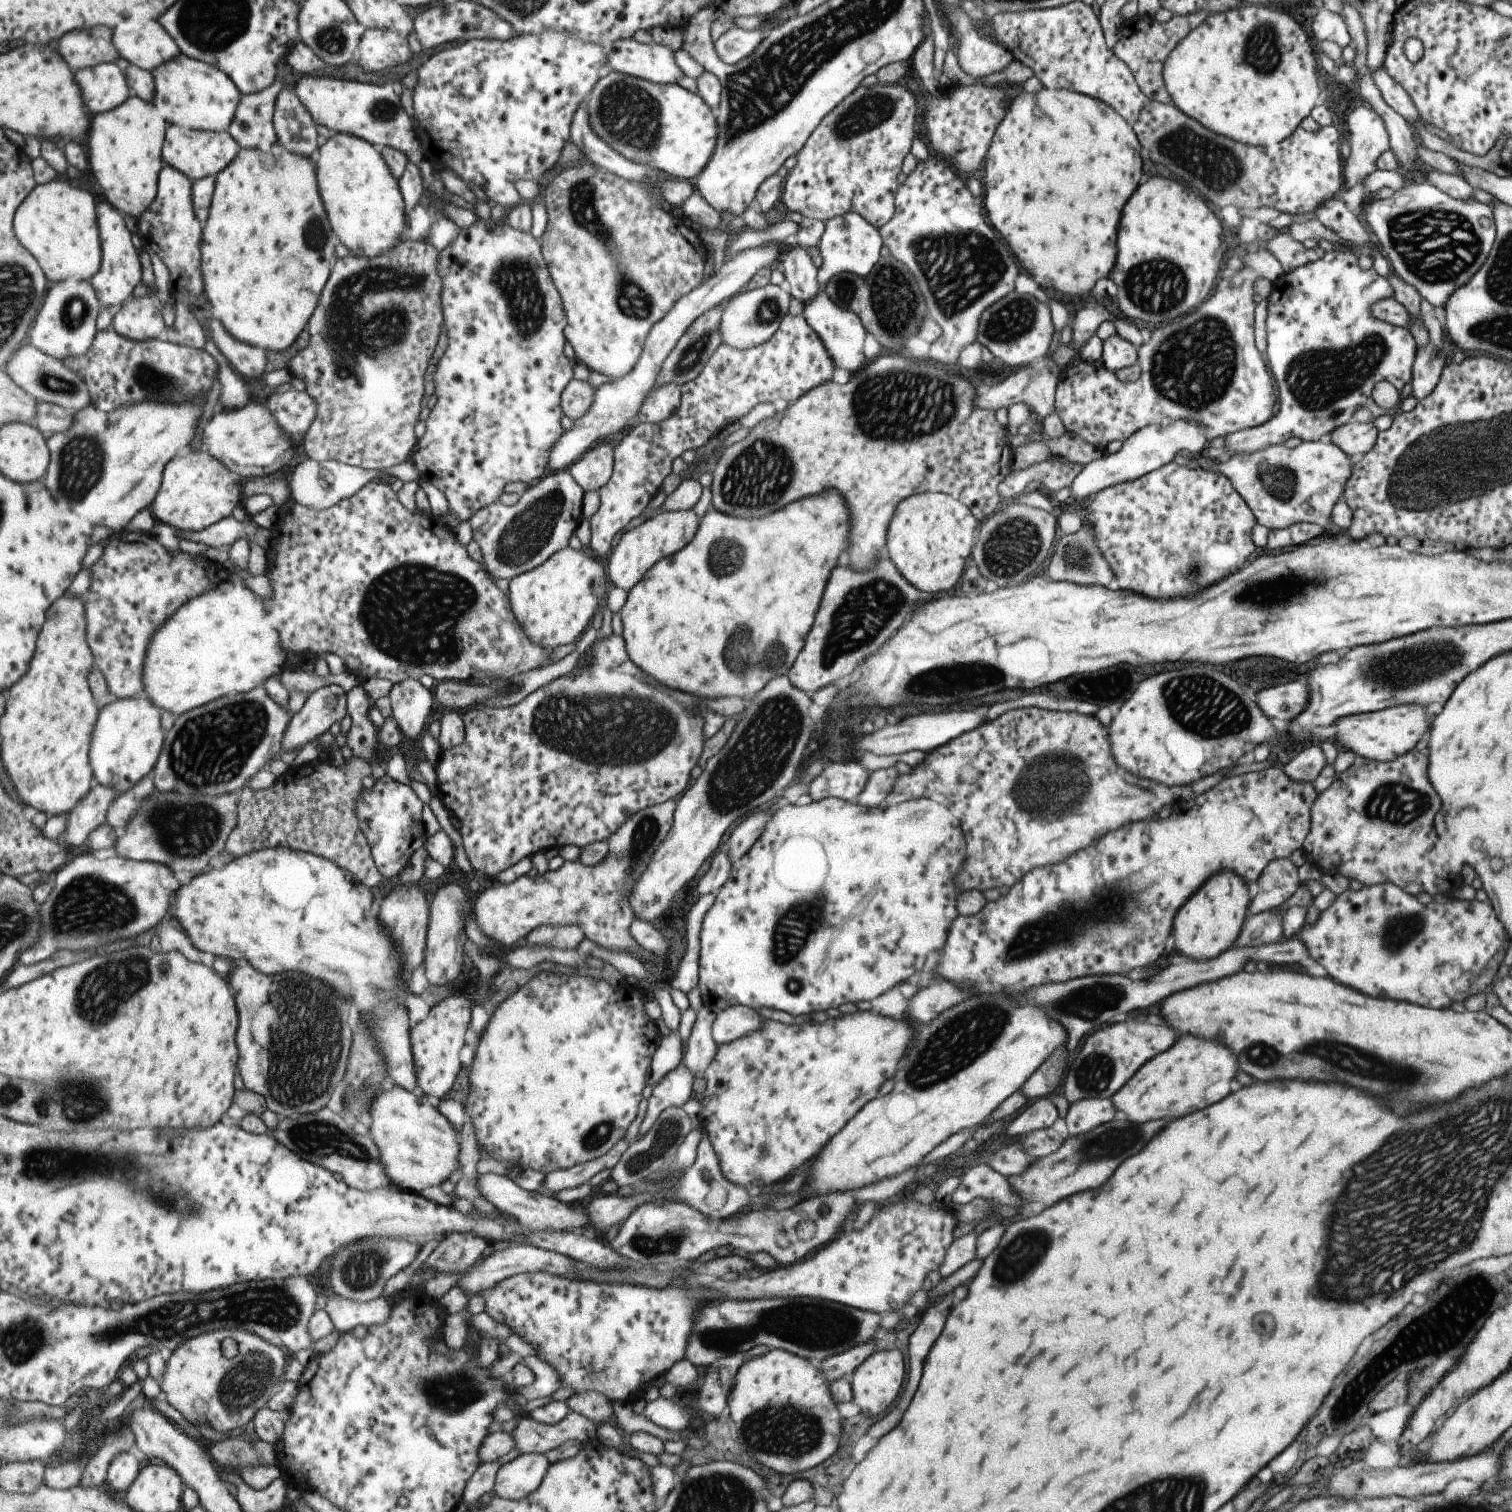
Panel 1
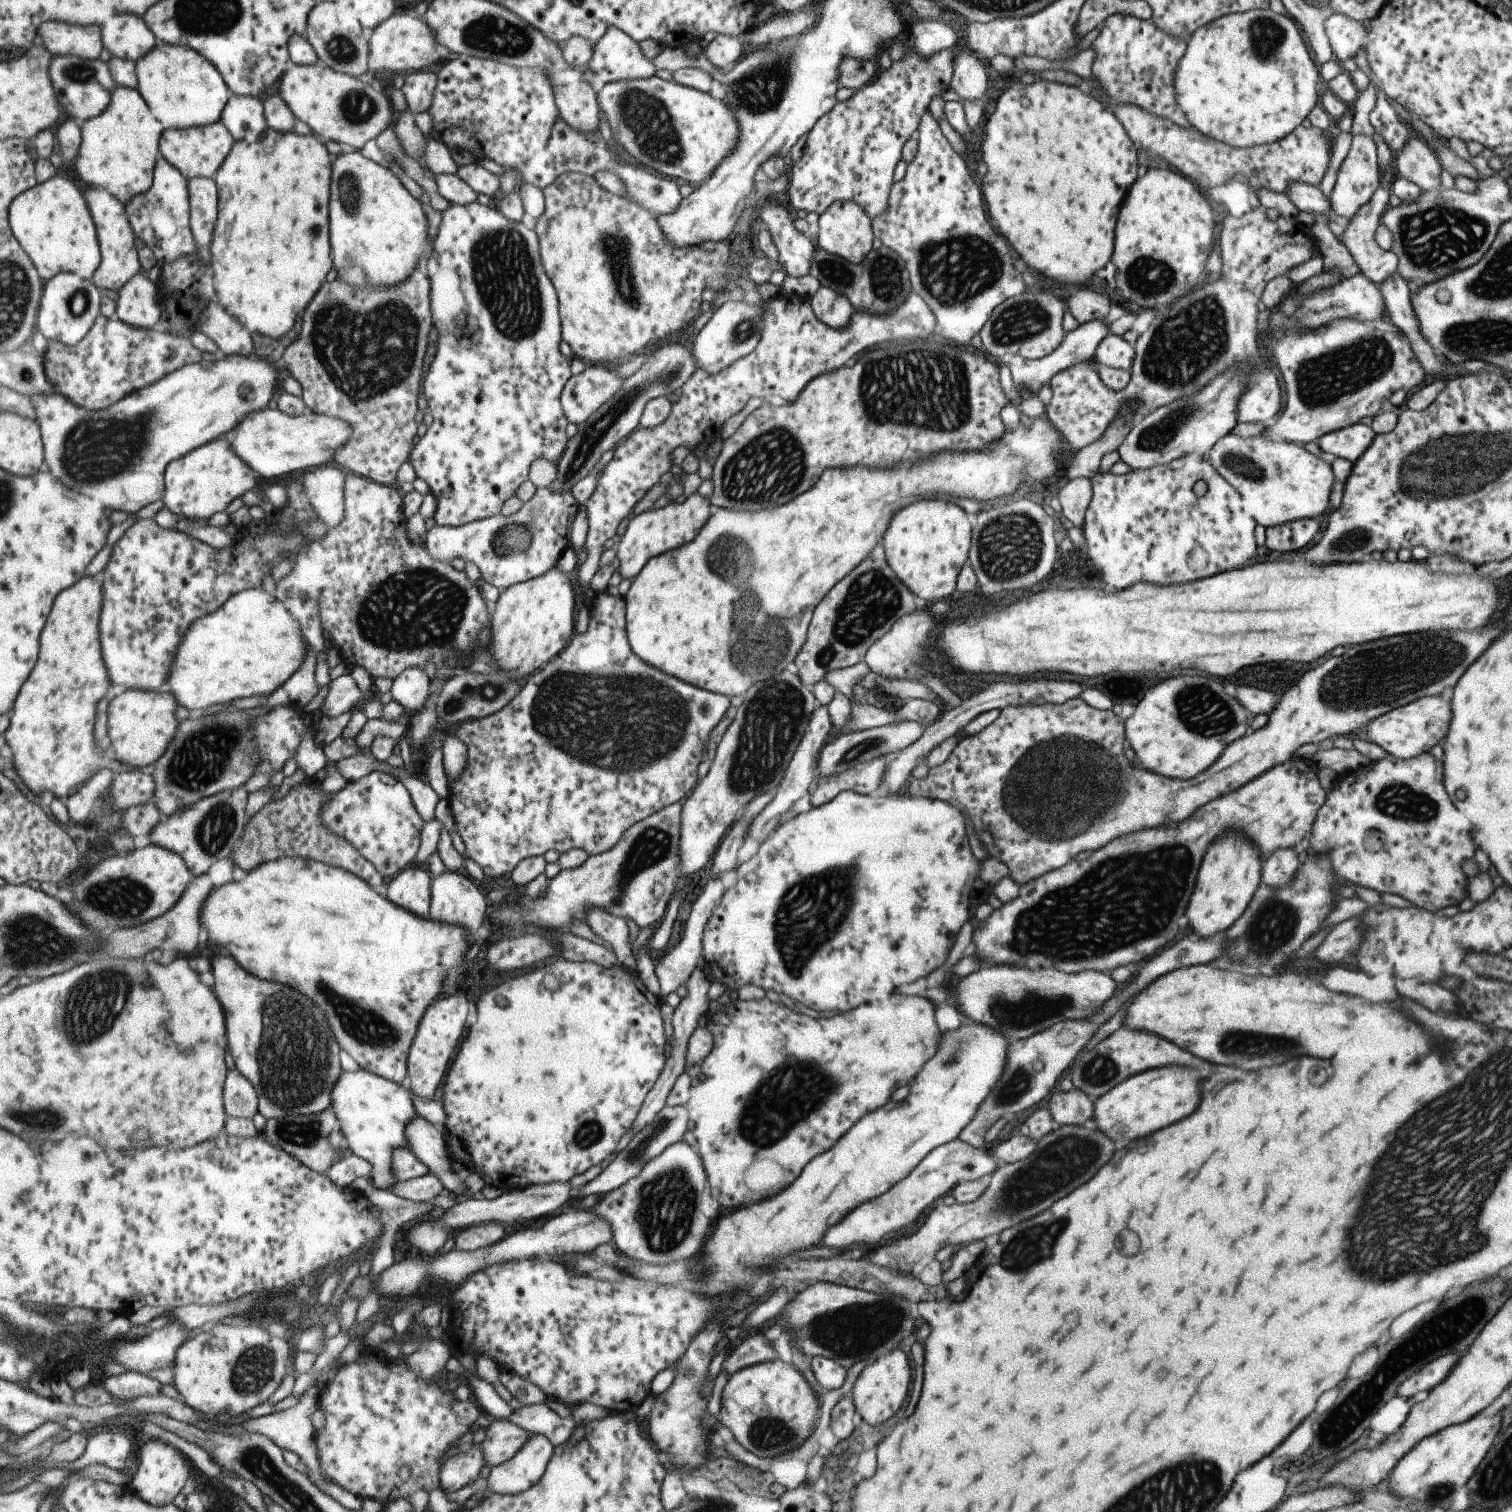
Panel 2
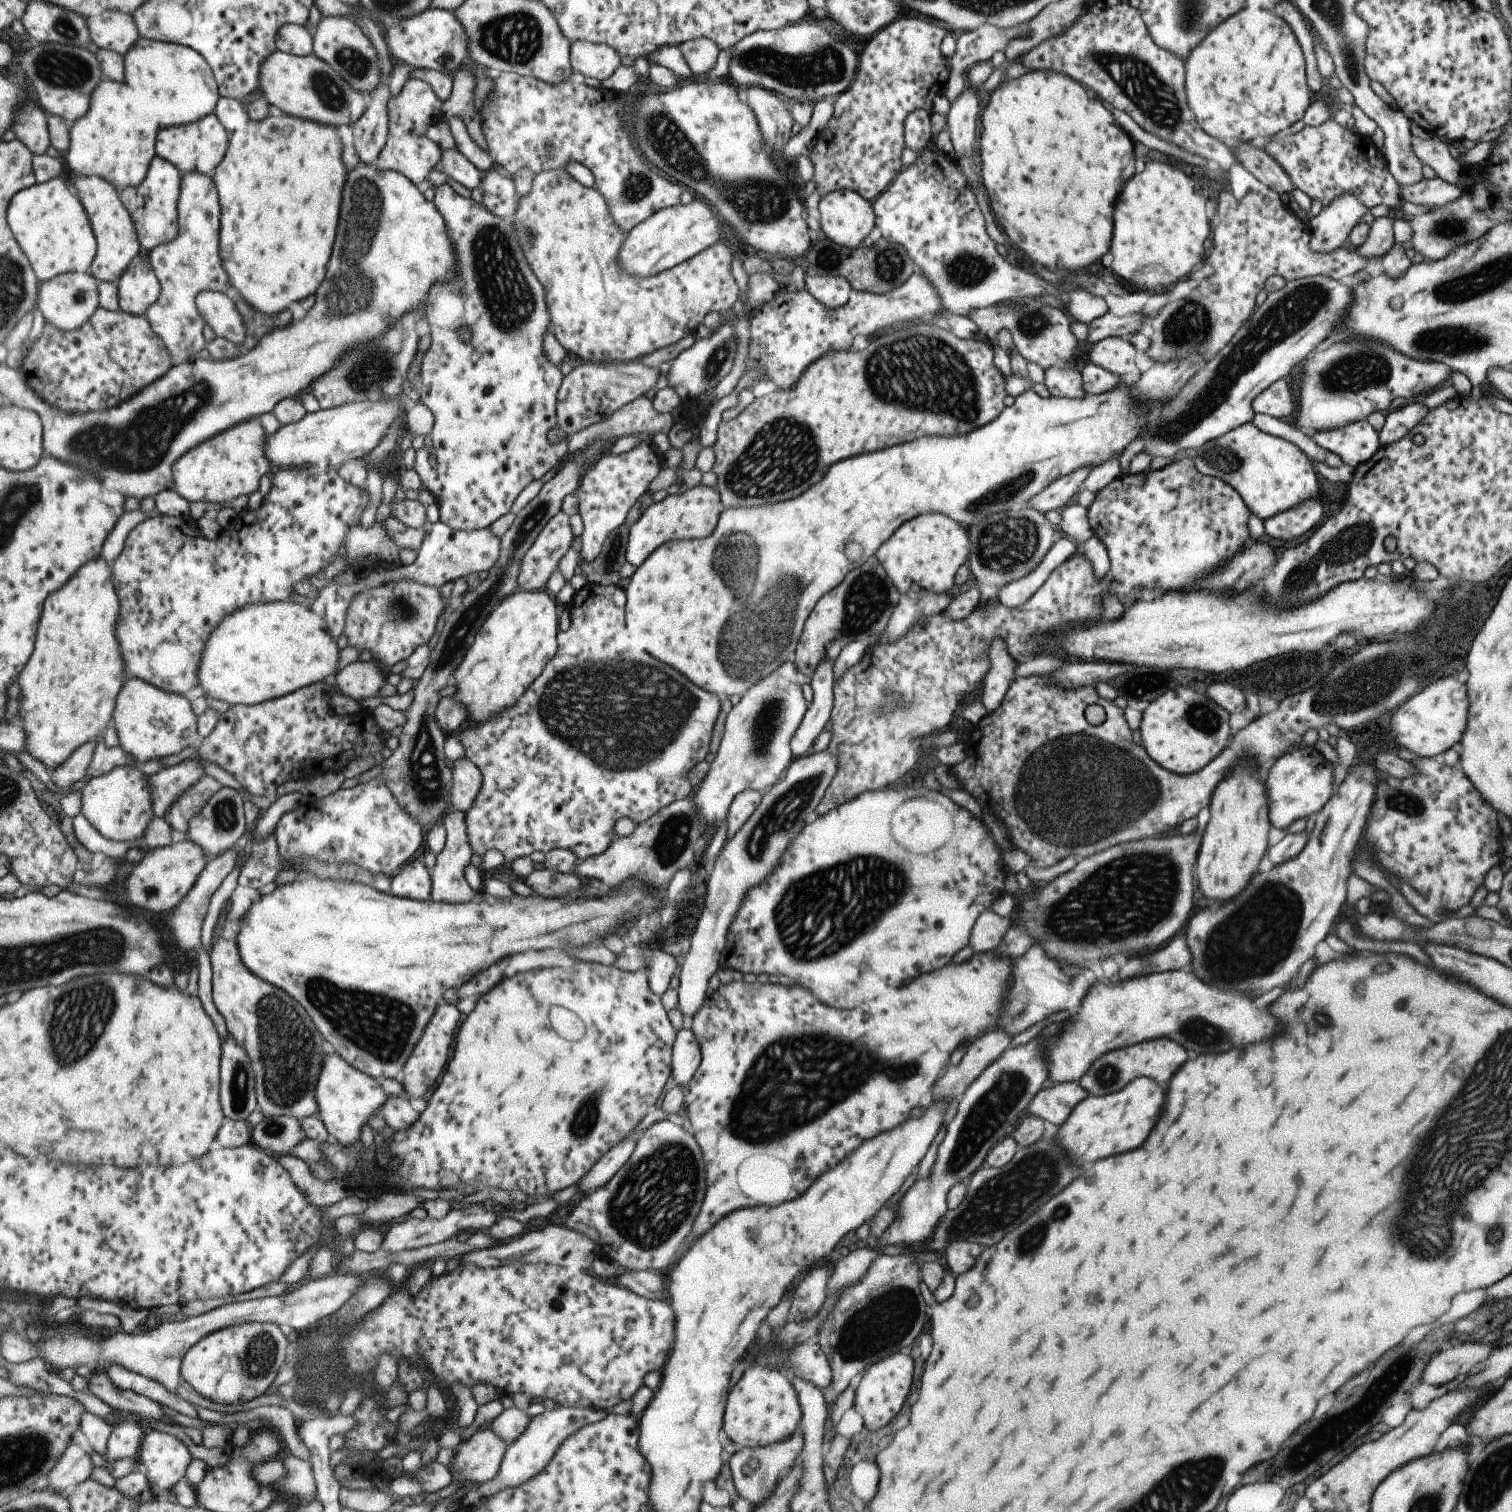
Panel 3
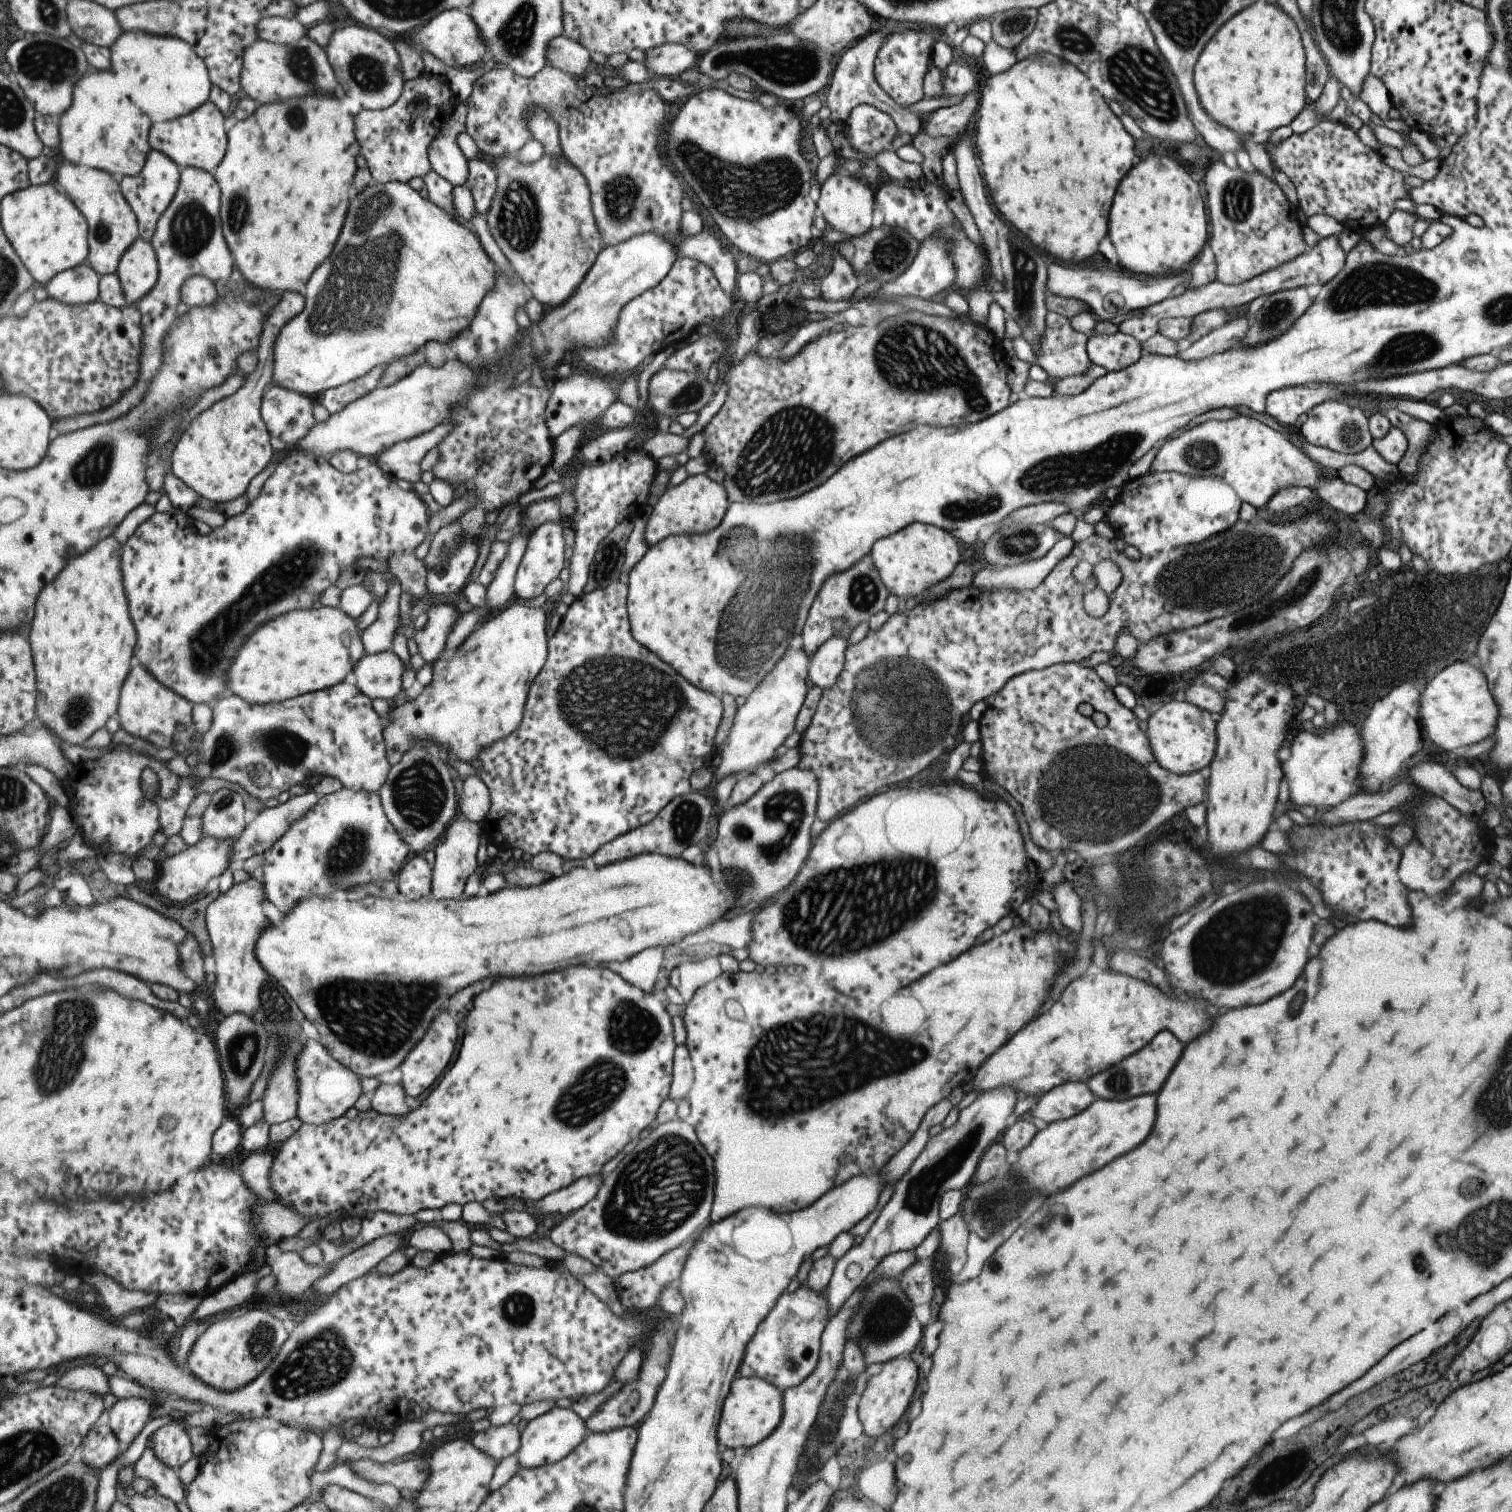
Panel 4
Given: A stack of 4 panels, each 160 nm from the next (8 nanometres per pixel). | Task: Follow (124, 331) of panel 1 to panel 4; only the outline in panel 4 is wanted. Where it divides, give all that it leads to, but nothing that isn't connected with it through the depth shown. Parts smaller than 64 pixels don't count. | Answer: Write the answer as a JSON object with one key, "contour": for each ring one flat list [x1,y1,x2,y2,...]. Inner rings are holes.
{"contour":[[141,235,139,240,135,241,122,256,117,273,126,292,128,306,136,306,138,302,141,301,143,297,146,297,158,284,160,275,158,251,155,250,152,241,145,240]]}

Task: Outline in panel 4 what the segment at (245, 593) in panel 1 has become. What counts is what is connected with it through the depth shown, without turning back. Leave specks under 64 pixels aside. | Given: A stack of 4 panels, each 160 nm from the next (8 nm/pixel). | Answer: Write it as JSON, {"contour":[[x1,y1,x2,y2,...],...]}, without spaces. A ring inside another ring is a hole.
{"contour":[[339,607,293,610,274,618,248,638,229,669,228,690,255,704,288,701,333,688,352,672,355,664,361,660,361,654,363,648,354,618,347,616]]}

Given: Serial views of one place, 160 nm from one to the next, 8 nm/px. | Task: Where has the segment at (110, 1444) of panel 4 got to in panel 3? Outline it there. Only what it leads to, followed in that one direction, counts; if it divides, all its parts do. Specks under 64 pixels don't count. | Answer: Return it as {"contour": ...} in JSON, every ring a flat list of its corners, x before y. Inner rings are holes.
{"contour":[[71,1444,67,1447,57,1466,49,1473,47,1482,43,1482,41,1485,47,1484,50,1486,50,1489,63,1492,63,1490,67,1490,67,1488,79,1486,86,1480,89,1480,91,1474,93,1474,93,1468,95,1468,95,1465,93,1460,91,1460,91,1454,85,1452,85,1450,77,1444]]}

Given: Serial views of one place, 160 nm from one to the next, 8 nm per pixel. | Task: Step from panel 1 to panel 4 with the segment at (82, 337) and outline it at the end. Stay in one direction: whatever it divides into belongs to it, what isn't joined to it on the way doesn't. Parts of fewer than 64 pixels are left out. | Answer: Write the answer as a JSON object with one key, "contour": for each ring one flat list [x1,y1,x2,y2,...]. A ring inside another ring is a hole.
{"contour":[[79,265,58,274,47,286,49,297,68,305,87,305,100,298,101,275,93,267]]}

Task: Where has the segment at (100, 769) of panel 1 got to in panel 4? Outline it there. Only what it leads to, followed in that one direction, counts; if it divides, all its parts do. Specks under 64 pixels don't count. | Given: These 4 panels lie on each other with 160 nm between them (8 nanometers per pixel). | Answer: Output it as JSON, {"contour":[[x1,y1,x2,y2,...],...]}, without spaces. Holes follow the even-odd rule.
{"contour":[[135,663,123,683,117,714,122,728,132,736,143,738,157,747,171,746,177,728,189,726,193,720,193,703,163,684,143,663]]}

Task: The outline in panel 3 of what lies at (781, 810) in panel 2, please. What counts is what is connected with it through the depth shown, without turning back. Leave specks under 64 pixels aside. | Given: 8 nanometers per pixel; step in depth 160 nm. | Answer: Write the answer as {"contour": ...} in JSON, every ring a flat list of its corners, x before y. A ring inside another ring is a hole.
{"contour":[[827,659,819,661,813,674,808,678,812,690,812,702,806,708,797,730,788,742,789,751,795,759,809,754,812,742,821,733,827,720,830,720,834,701,833,665,834,663]]}

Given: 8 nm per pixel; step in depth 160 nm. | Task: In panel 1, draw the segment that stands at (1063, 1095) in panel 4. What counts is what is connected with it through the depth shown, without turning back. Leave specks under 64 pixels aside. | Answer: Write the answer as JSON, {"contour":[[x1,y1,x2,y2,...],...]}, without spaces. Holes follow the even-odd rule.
{"contour":[[1084,1098,1069,1103,1064,1123,1069,1135,1078,1135,1117,1116,1109,1099]]}

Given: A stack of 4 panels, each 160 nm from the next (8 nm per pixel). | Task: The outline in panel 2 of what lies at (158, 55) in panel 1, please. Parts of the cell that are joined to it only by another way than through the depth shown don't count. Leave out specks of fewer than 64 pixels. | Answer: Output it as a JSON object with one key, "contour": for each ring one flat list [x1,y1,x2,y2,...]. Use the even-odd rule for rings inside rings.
{"contour":[[115,14,115,18,103,20,103,24,97,24,101,28,101,40,103,47,116,58,122,58,137,62,140,58,146,56,157,46,155,33,147,26,144,14]]}

